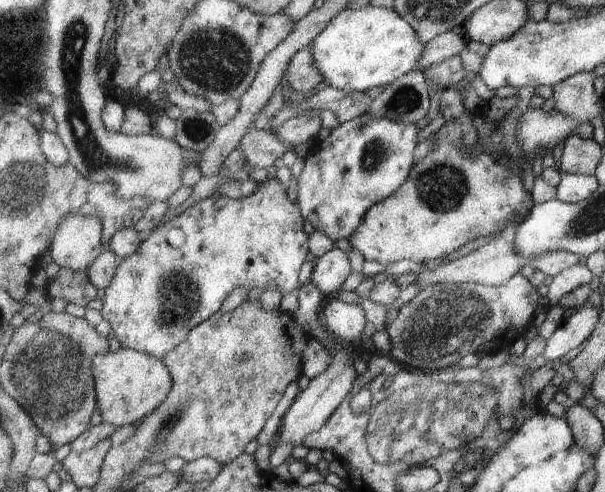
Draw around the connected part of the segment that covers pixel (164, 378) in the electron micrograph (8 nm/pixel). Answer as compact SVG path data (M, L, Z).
M121 347L114 353L97 354L92 372L100 415L103 422L115 426L138 425L144 417L161 407L173 389L172 373L162 360L131 348Z

